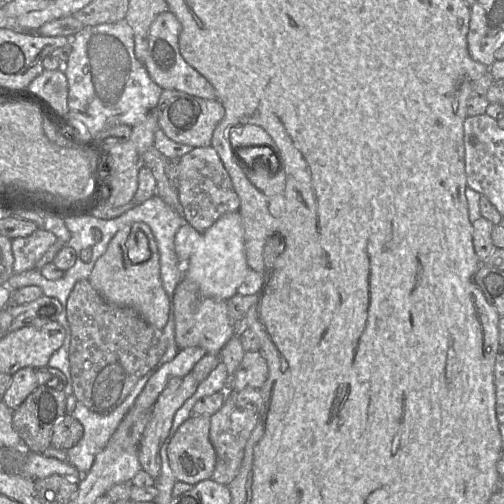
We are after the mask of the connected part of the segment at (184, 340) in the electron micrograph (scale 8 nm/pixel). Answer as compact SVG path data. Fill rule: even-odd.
M187 278L177 285L173 298L175 341L178 348L201 347L209 354L220 354L223 347L238 331L239 326L228 313L227 301L204 296Z

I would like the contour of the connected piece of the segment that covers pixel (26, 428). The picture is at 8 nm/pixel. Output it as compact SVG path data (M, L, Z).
M38 386L24 402L13 410L13 428L22 440L22 448L27 452L43 454L51 445L54 428L66 415L67 396L54 388Z

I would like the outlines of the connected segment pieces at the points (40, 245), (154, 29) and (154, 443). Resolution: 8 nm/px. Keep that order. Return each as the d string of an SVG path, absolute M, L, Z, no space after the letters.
M40 228L29 236L12 239L14 273L19 274L34 269L37 262L57 239L53 232Z
M166 11L156 17L148 33L147 56L143 64L145 69L162 90L176 90L205 100L216 100L214 87L183 59L179 50L180 32L181 24L172 12Z
M191 373L182 378L172 378L152 408L138 448L142 470L157 479L161 471L161 447L171 429L174 416L184 402L191 397L200 383Z

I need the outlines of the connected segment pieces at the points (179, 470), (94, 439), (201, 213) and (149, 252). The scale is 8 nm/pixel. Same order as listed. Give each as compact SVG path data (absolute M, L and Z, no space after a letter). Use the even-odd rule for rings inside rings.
M192 414L169 442L169 464L177 481L196 485L211 479L217 463L210 441L211 416Z
M153 368L144 375L124 402L109 415L100 415L92 412L81 402L77 401L72 416L82 424L84 433L81 440L66 451L66 462L74 466L82 476L90 471L96 456L105 449L120 422L133 407L133 402L156 371L157 368Z
M212 146L193 148L179 158L174 165L174 182L185 222L202 234L224 214L239 211L240 199Z
M133 222L115 234L106 252L96 261L89 281L109 303L132 307L157 329L163 330L166 326L170 299L160 276L157 242L146 223Z

